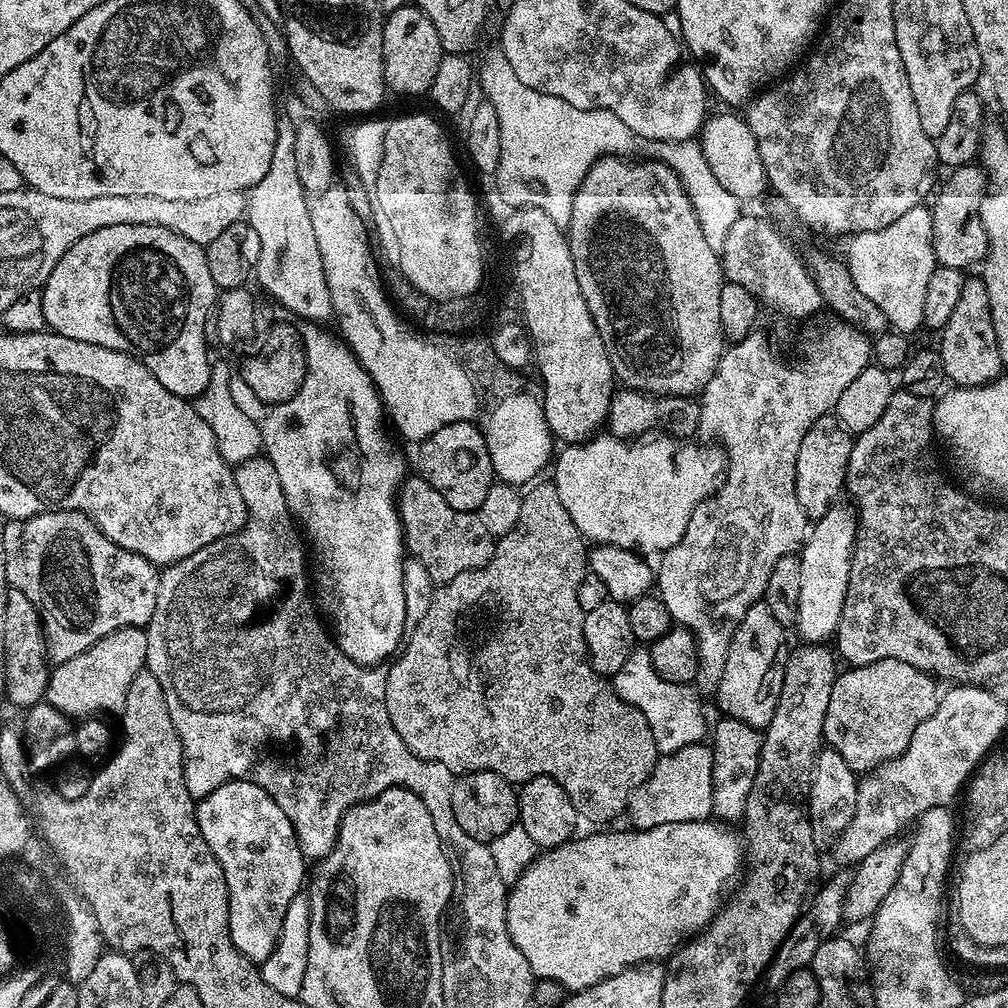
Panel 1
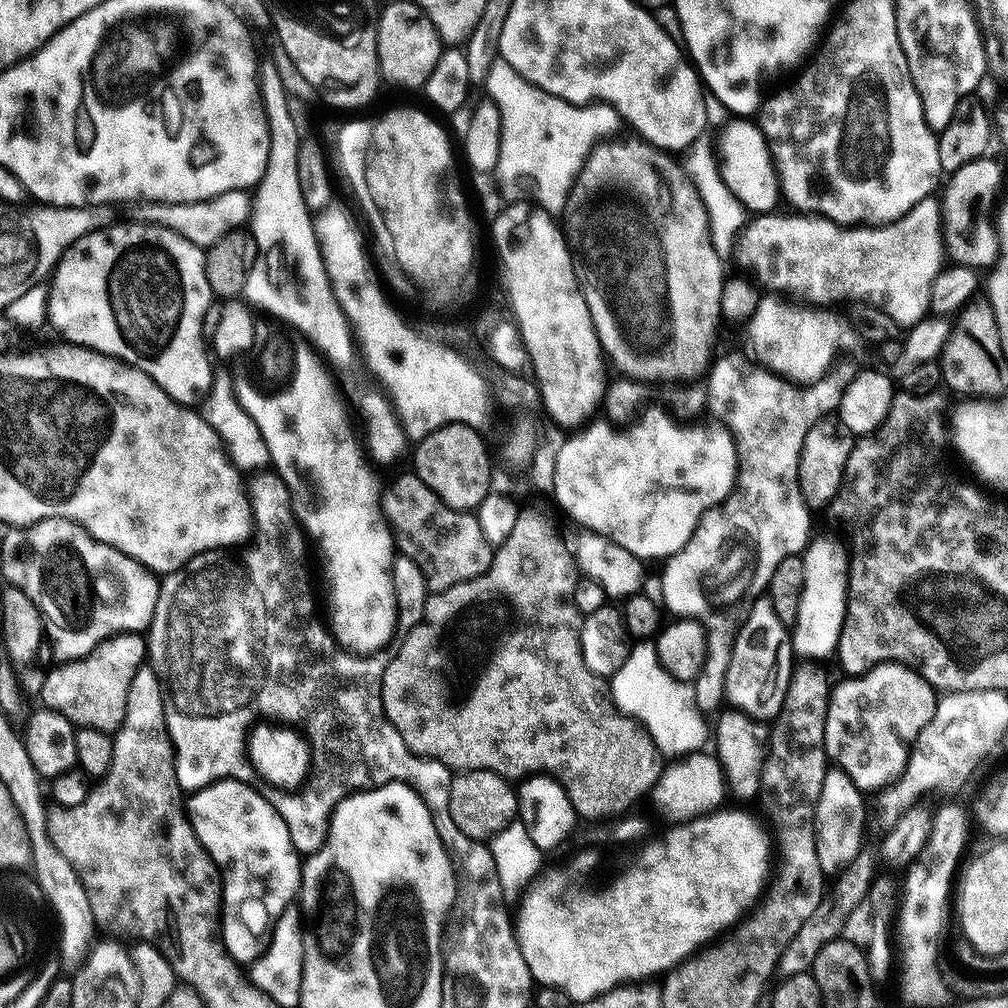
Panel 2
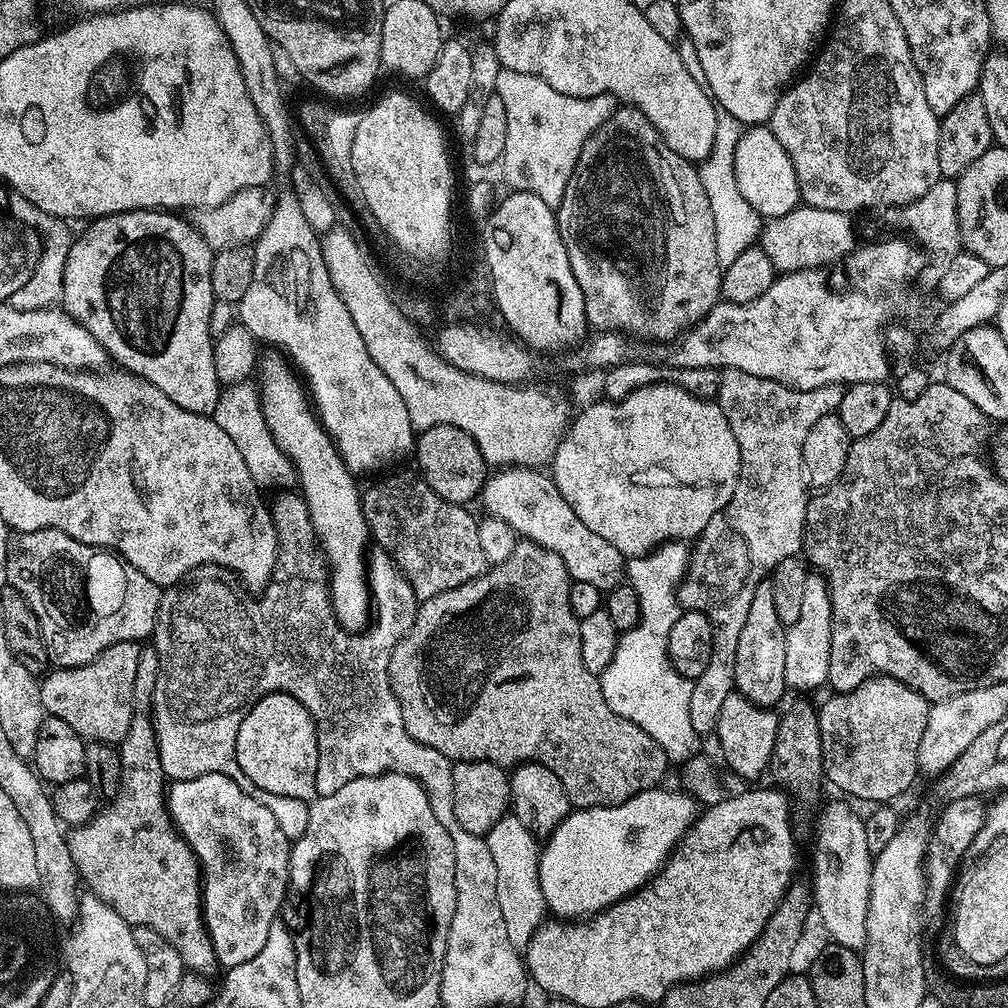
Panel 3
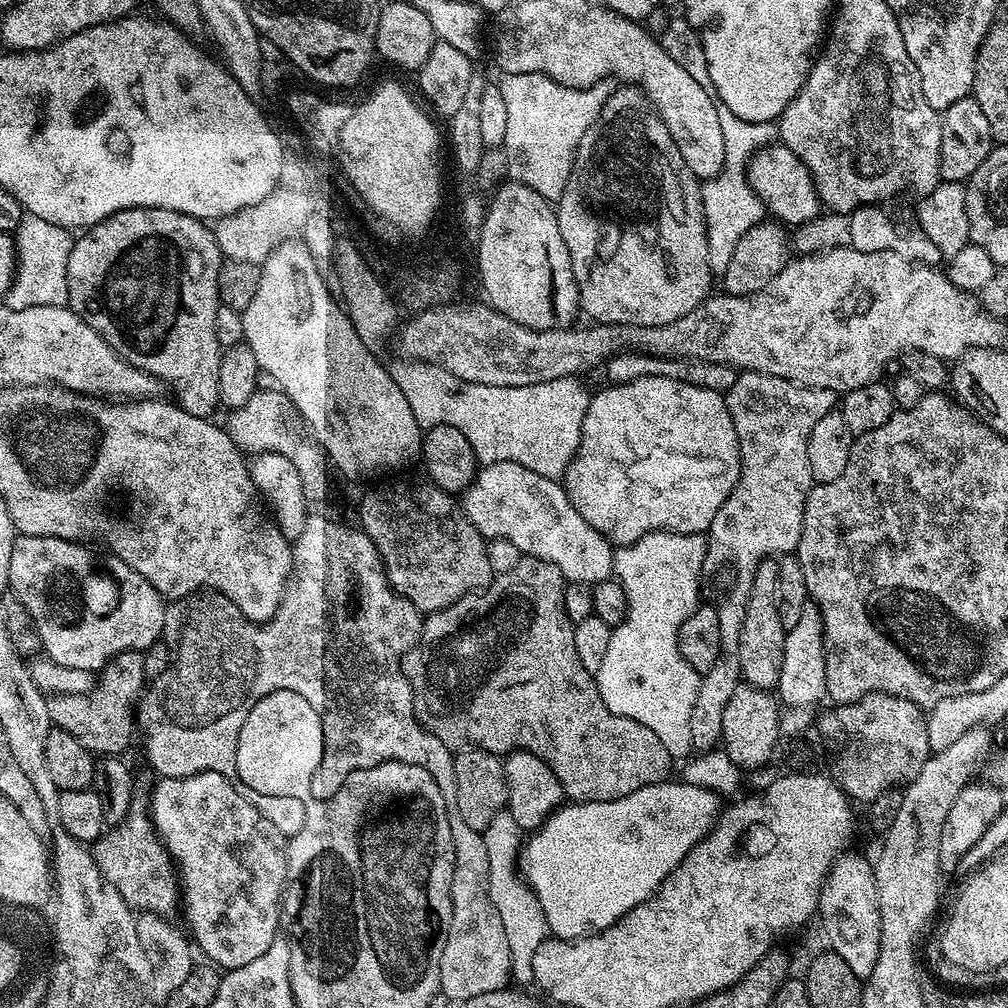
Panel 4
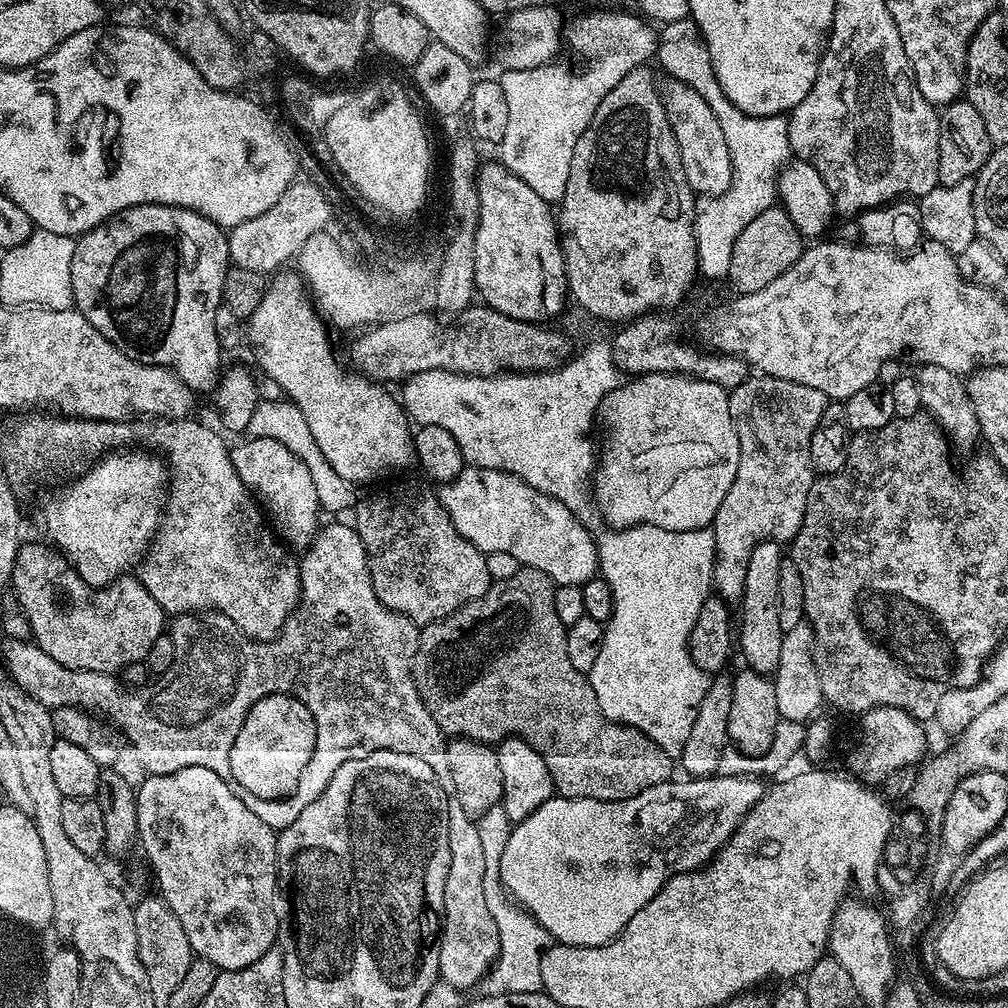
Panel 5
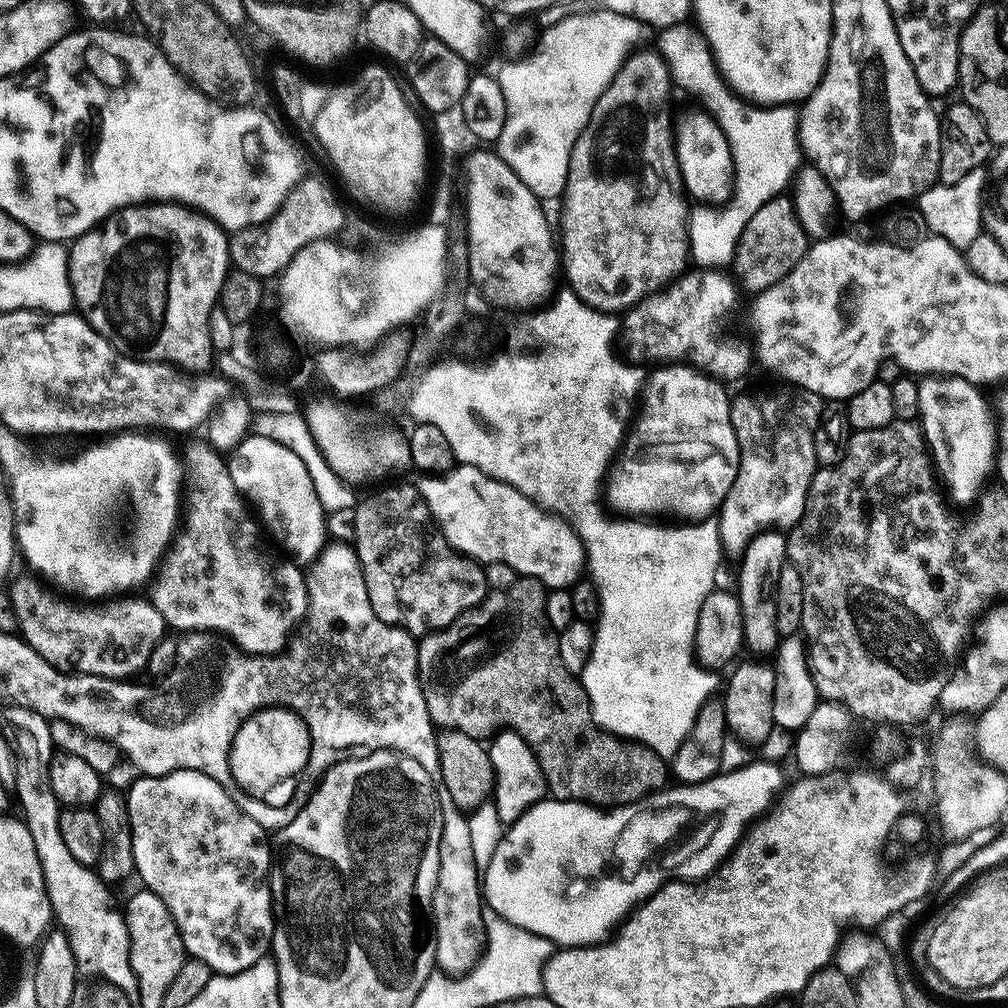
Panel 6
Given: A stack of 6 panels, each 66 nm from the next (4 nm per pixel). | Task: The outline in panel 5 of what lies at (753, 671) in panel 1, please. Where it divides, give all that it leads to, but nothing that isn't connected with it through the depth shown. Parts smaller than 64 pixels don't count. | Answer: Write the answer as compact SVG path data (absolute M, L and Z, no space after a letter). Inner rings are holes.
M764 540L750 554L750 562L746 566L746 582L744 583L744 598L739 601L738 608L744 613L738 616L738 652L744 655L744 664L749 669L765 674L775 673L778 658L782 658L782 642L784 631L778 622L778 574L782 570L785 553L780 553L781 545L774 540Z

